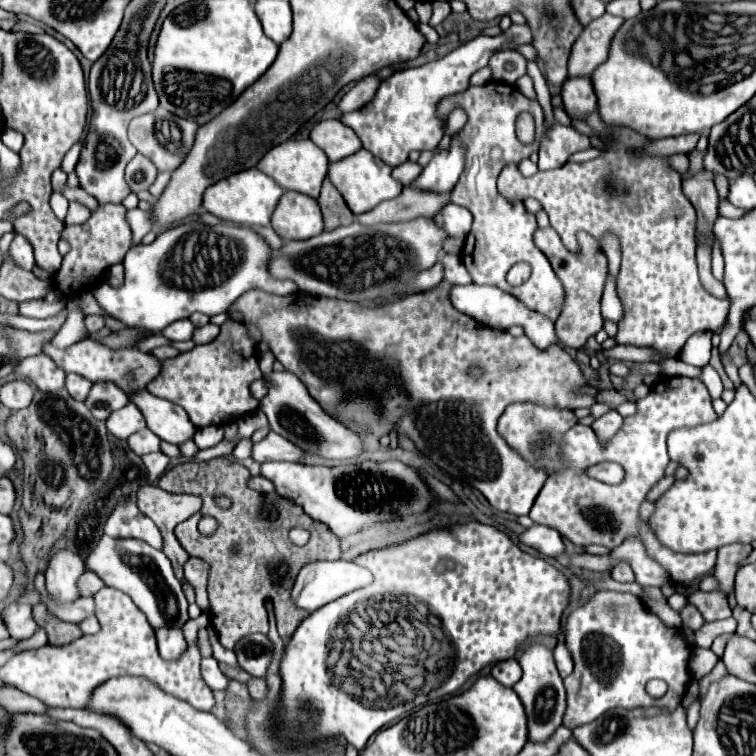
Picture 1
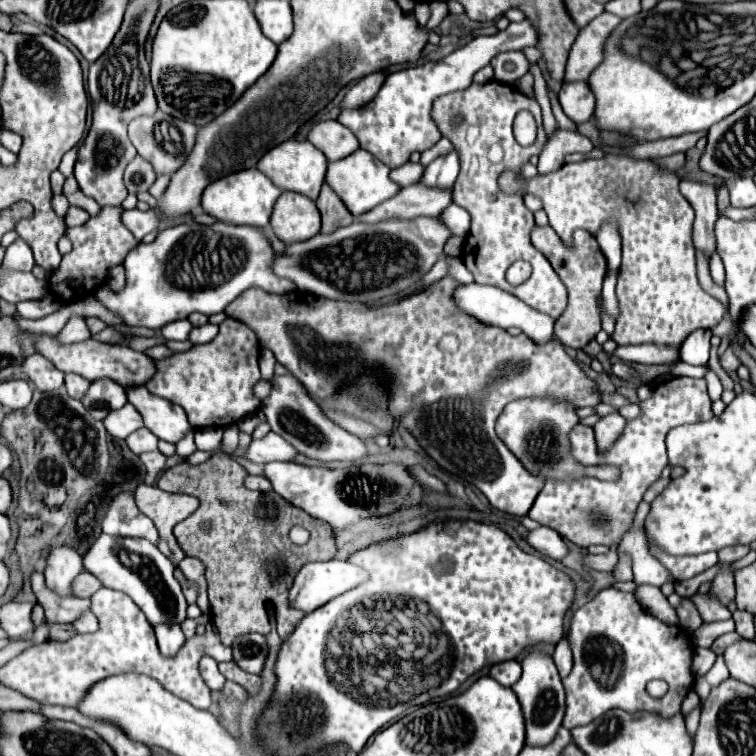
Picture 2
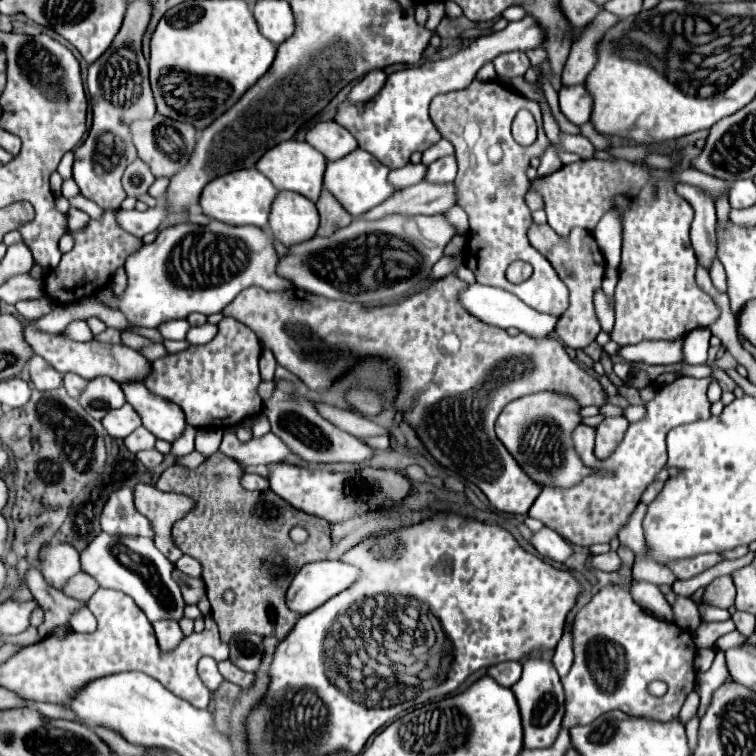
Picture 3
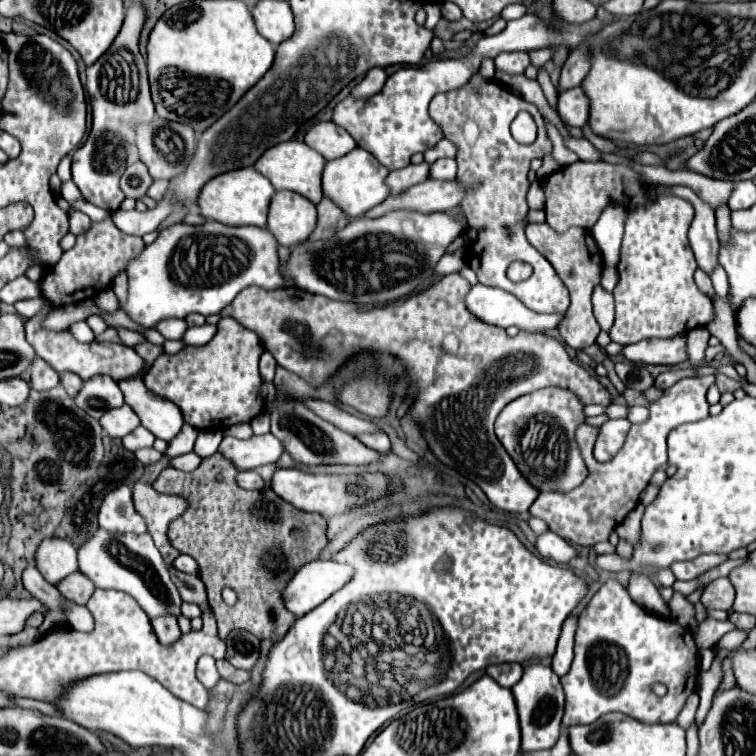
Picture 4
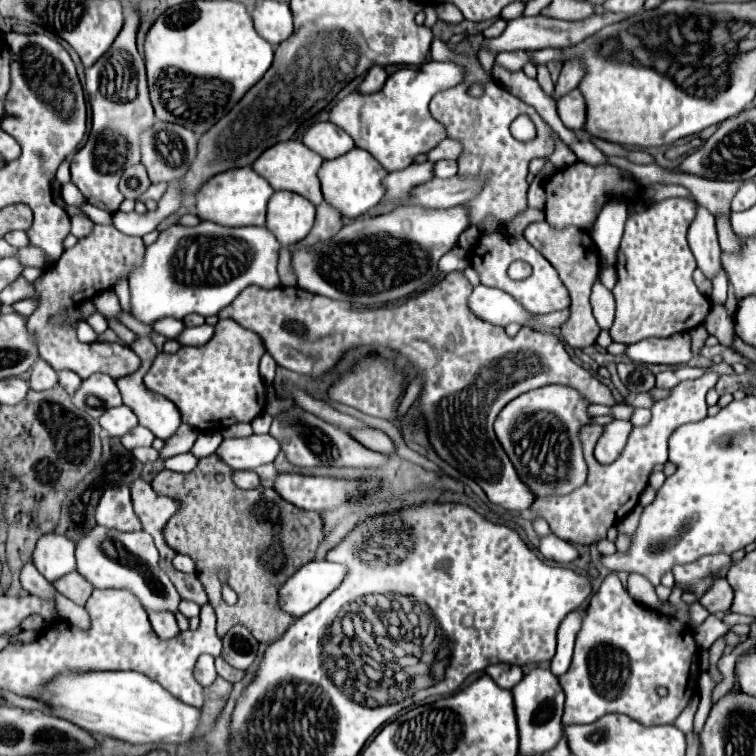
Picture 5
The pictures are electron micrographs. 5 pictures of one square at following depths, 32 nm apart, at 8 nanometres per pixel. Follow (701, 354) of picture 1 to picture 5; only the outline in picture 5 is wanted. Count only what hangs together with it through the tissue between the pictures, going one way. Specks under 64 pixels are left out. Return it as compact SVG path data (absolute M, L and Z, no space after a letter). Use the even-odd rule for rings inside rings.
M698 326L698 328L690 330L690 338L692 338L692 354L694 354L694 358L698 358L702 354L702 348L704 348L704 342L708 338L708 332L706 332L704 326Z

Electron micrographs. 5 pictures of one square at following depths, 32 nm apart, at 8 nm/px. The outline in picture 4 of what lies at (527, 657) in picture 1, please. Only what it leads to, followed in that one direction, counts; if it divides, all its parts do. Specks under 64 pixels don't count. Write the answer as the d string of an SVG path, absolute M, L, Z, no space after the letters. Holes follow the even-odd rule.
M530 660L524 664L524 674L518 684L514 684L512 694L516 696L520 730L522 730L522 752L528 750L544 750L552 748L560 736L560 722L564 714L564 692L560 678L552 672L552 666L542 664L538 660Z

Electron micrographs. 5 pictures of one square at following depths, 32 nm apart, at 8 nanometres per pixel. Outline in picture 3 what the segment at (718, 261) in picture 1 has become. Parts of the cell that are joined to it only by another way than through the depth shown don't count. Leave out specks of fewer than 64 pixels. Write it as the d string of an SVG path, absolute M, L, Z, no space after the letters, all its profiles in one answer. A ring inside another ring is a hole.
M714 258L712 266L710 266L710 276L712 276L712 282L716 284L718 290L726 290L726 274L724 274L724 266L718 262L718 258Z

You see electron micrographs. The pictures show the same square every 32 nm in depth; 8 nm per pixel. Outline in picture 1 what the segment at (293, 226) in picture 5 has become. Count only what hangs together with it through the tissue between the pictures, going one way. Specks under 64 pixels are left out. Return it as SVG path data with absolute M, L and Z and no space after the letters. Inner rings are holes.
M286 192L272 214L272 228L284 240L306 240L322 234L324 218L318 200L300 192Z

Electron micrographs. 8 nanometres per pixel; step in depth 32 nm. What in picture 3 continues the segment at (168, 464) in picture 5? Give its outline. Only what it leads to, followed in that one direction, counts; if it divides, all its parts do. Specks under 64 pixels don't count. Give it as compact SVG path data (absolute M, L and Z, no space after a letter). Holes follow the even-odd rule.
M192 452L192 454L184 456L184 458L178 458L178 464L180 464L180 466L186 466L186 468L196 468L196 466L198 466L200 462L204 462L204 460L206 460L204 454Z

